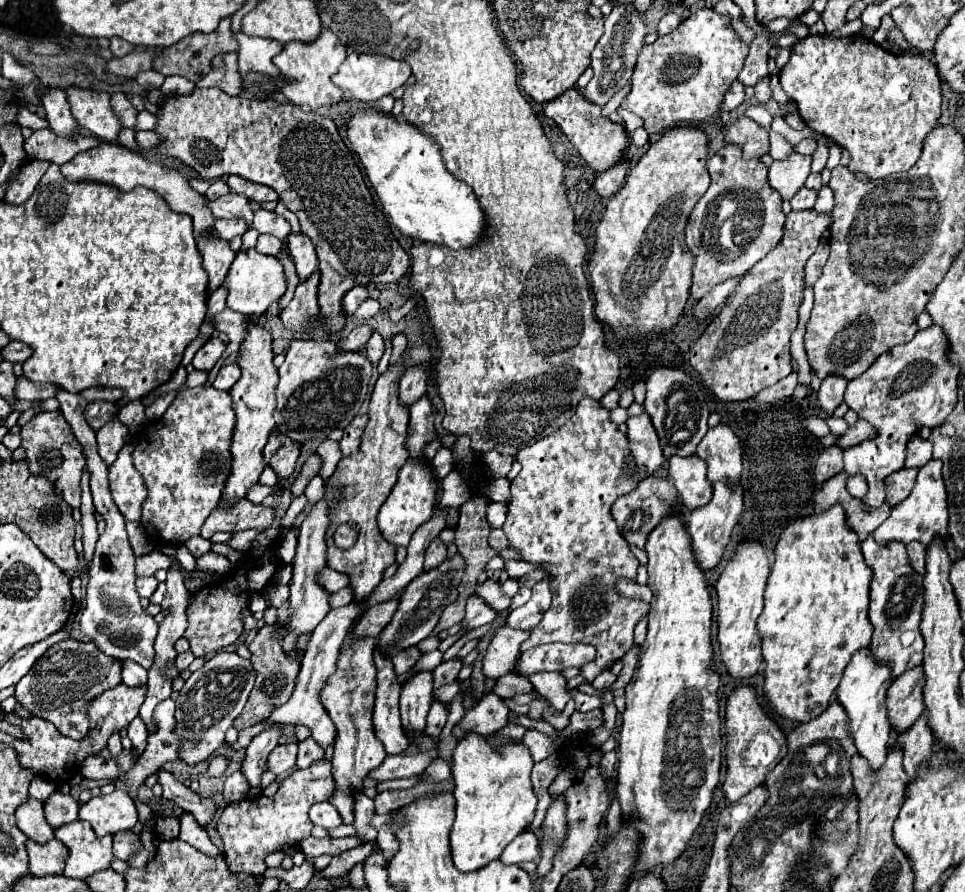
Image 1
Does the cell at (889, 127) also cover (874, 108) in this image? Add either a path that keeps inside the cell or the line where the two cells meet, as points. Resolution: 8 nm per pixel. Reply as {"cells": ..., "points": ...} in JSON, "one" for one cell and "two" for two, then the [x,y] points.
{"cells":"one","points":[[882,120]]}

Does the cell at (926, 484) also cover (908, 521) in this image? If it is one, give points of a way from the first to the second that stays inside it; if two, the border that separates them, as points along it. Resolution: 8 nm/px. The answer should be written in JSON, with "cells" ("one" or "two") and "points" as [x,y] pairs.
{"cells":"one","points":[[919,514]]}

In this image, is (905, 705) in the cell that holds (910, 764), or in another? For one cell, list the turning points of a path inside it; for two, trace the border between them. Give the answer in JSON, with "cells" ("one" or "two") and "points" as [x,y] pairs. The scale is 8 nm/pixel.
{"cells":"two","points":[[894,736],[902,734],[902,732],[911,728],[916,723],[916,720],[924,714]]}

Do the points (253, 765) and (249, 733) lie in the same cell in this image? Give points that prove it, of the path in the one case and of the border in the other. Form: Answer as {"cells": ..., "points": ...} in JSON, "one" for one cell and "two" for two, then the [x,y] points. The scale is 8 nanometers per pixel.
{"cells":"two","points":[[246,748],[250,745],[250,742],[258,734],[260,734],[260,732],[275,727],[281,728]]}

